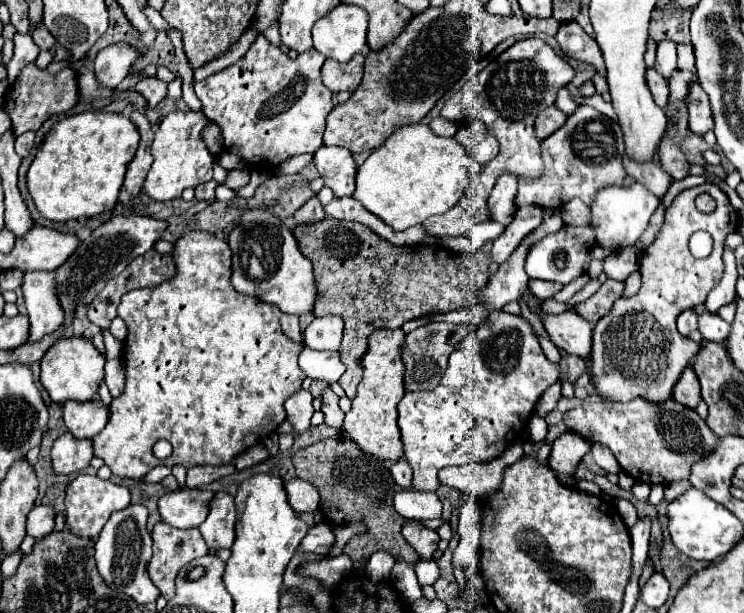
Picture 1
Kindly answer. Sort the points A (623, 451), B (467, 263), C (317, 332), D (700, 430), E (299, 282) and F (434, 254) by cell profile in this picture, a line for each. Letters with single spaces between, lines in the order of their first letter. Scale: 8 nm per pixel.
A D
B F
C
E

